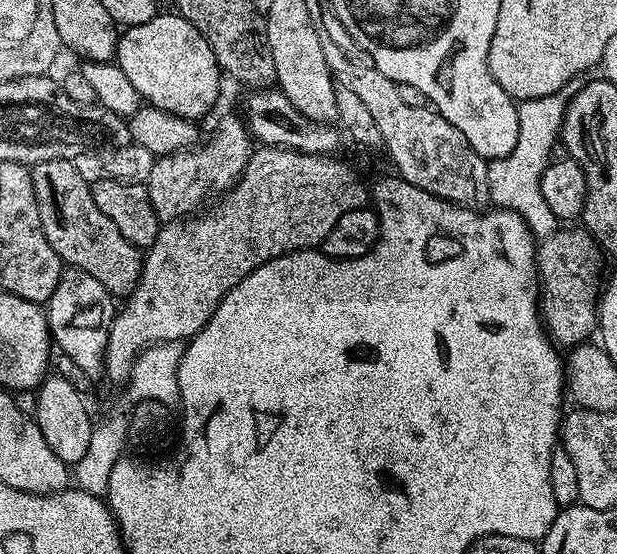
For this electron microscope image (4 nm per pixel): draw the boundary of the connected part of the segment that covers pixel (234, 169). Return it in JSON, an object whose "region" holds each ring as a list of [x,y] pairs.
{"region":[[[229,114],[226,118],[219,119],[213,135],[206,142],[205,139],[198,141],[197,145],[190,146],[187,150],[163,154],[154,161],[147,183],[151,208],[162,223],[196,215],[206,203],[224,194],[239,181],[254,149],[255,142],[244,117],[237,115],[236,118]]]}

